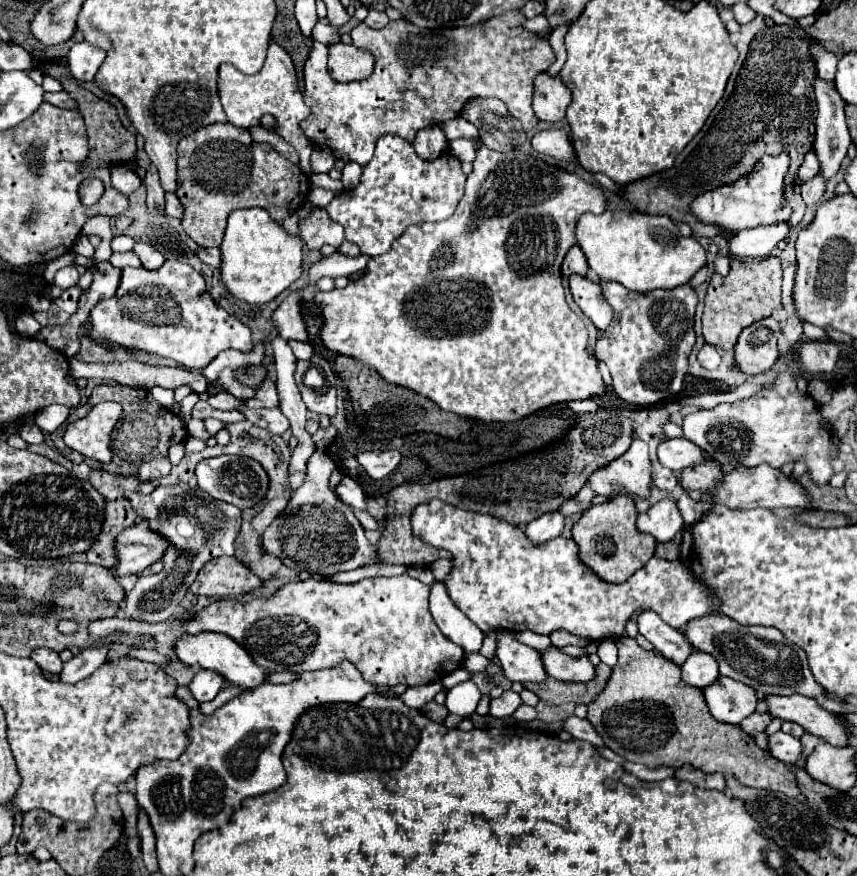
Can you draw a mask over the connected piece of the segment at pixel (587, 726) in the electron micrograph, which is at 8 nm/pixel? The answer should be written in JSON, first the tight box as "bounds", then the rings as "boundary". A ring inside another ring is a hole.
{"bounds":[564,717,604,747],"boundary":[[[568,717],[568,719],[564,721],[564,729],[566,729],[574,739],[584,739],[584,741],[592,743],[594,747],[604,747],[604,741],[600,739],[600,735],[596,735],[596,729],[592,727],[592,723],[588,723],[588,719]]]}

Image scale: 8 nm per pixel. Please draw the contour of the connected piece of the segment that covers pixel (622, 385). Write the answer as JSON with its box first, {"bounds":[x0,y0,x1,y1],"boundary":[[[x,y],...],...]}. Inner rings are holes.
{"bounds":[596,281,698,405],"boundary":[[[598,281],[606,301],[614,307],[616,321],[608,331],[598,333],[596,341],[596,357],[604,361],[612,375],[614,391],[620,399],[632,403],[632,405],[656,405],[660,401],[666,401],[682,391],[682,381],[688,373],[688,357],[694,347],[694,309],[698,303],[698,297],[690,285],[680,285],[674,289],[656,289],[650,293],[634,293],[618,283],[606,283]]]}

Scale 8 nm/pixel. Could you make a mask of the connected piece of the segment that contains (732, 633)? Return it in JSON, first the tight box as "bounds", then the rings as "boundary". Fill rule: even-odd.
{"bounds":[684,615,828,701],"boundary":[[[704,615],[688,621],[684,635],[692,649],[710,653],[718,661],[720,675],[742,681],[762,695],[800,693],[818,701],[824,701],[828,697],[824,689],[814,681],[808,669],[806,653],[800,651],[800,647],[788,643],[784,635],[774,627],[744,627],[724,615]]]}

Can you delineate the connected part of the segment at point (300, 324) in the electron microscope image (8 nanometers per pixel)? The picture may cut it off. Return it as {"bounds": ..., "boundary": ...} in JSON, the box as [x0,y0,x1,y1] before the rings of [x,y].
{"bounds":[272,291,308,341],"boundary":[[[294,291],[290,293],[280,307],[274,311],[272,321],[280,333],[280,337],[284,339],[296,339],[296,341],[308,341],[308,333],[306,333],[306,323],[302,317],[302,291]]]}

